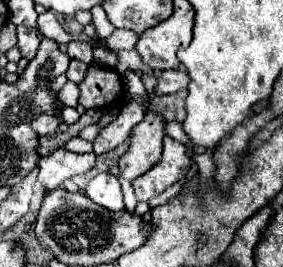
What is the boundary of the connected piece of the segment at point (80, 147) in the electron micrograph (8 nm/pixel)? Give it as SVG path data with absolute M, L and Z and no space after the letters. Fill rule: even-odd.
M74 137L62 145L62 148L75 153L88 153L93 150L93 142L86 141L80 137Z

